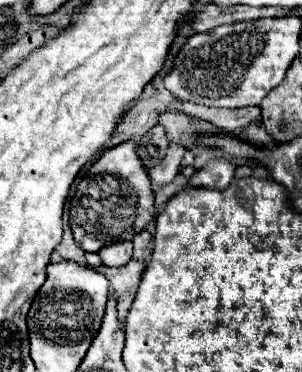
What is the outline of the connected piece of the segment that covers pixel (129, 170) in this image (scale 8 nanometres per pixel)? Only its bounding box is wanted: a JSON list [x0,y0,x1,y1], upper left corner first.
[70,142,154,252]

